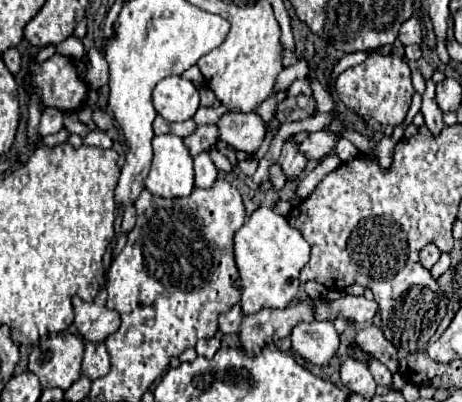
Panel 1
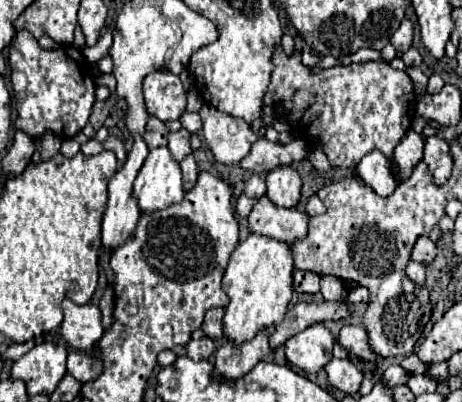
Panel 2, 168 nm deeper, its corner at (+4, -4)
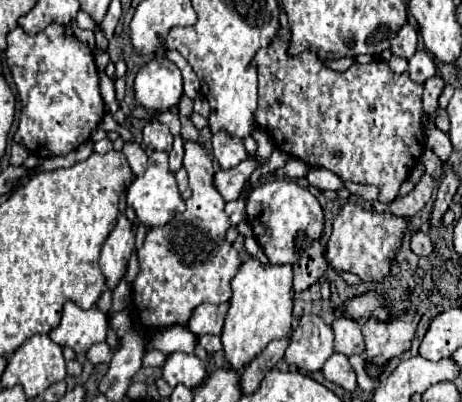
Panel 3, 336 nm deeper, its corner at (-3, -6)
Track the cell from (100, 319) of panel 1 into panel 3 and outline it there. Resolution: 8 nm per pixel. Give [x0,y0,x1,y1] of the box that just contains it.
[51,301,107,353]

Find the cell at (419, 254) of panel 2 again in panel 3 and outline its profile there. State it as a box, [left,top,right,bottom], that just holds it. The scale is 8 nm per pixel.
[411,231,433,255]

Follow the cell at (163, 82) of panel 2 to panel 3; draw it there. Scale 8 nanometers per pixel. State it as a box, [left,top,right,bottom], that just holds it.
[135,57,183,111]

